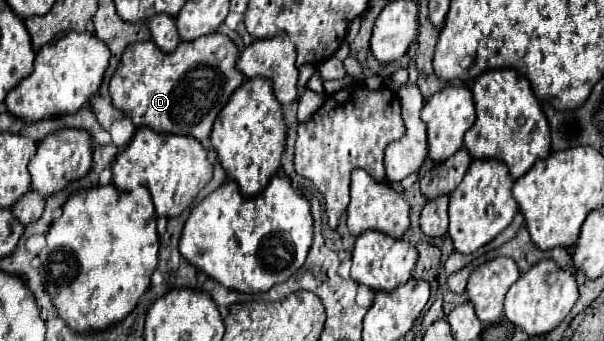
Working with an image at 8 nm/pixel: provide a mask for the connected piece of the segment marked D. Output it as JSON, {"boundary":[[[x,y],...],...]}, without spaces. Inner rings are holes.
{"boundary":[[[221,32],[201,36],[193,42],[179,42],[173,52],[157,50],[155,42],[135,42],[121,54],[119,66],[109,80],[113,106],[123,110],[135,126],[149,126],[165,134],[185,134],[199,142],[209,140],[211,126],[245,76],[235,68],[239,50]]]}

